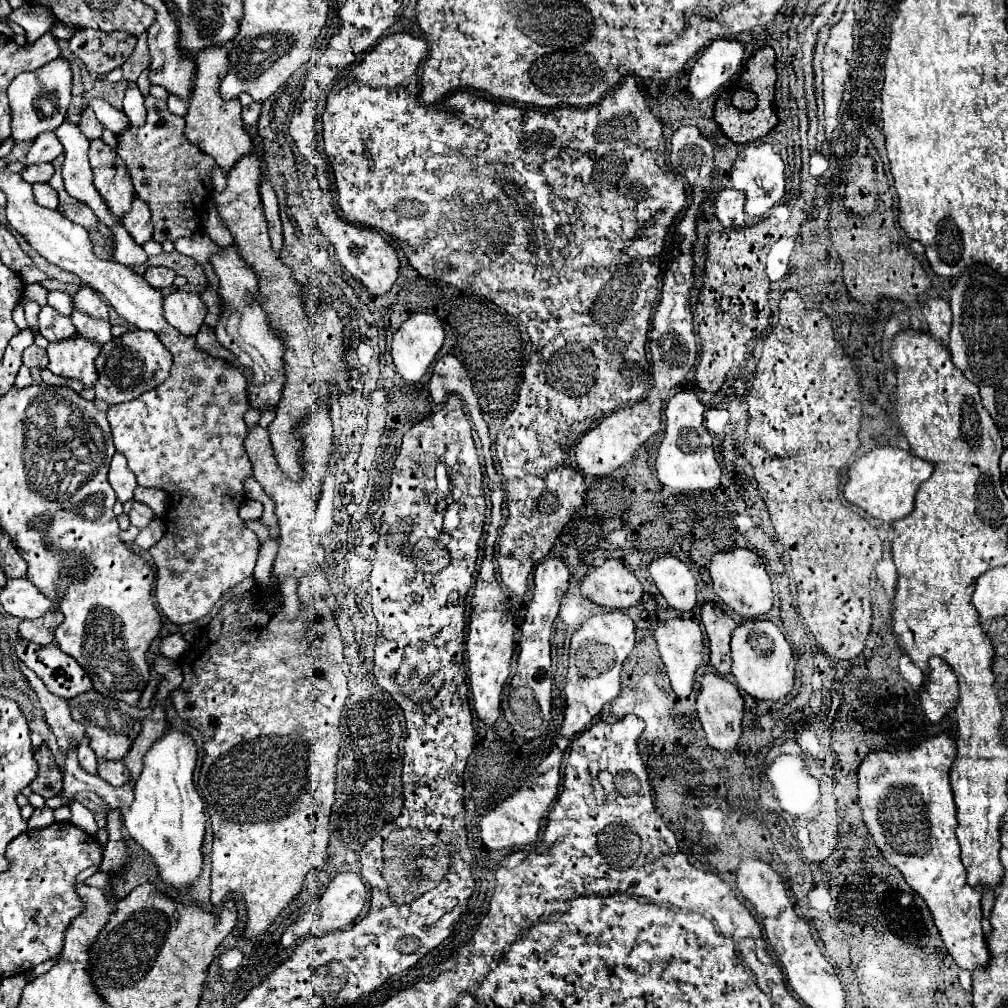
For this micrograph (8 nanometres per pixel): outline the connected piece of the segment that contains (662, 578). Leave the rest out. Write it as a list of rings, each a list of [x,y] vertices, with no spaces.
[[[663,556],[651,560],[647,564],[647,572],[653,578],[655,586],[669,602],[669,606],[677,608],[679,612],[691,612],[697,606],[697,590],[695,578],[691,576],[689,568],[677,560],[675,556]]]

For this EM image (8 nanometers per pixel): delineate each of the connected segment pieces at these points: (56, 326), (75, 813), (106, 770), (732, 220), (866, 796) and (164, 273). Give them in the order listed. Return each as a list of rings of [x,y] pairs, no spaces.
[[[43,306],[39,312],[39,332],[51,342],[61,342],[75,336],[75,326],[71,318],[61,316],[51,306]]]
[[[74,801],[69,805],[71,810],[71,820],[72,824],[75,824],[78,828],[87,832],[90,836],[95,837],[99,830],[97,823],[94,819],[92,812],[85,808],[81,803]]]
[[[99,762],[99,776],[113,786],[123,786],[131,780],[131,772],[123,762]]]
[[[723,188],[715,196],[715,216],[725,228],[743,226],[745,212],[743,212],[743,196],[733,188]]]
[[[943,732],[939,736],[931,736],[915,748],[909,750],[871,750],[861,766],[857,768],[857,790],[859,790],[859,806],[863,814],[863,822],[875,840],[875,846],[881,850],[885,860],[895,866],[905,882],[925,900],[931,910],[933,922],[945,942],[947,952],[953,956],[955,964],[963,970],[973,972],[975,968],[987,966],[989,952],[985,944],[985,936],[981,930],[981,886],[969,886],[965,868],[959,860],[959,844],[955,836],[957,818],[955,818],[955,802],[953,790],[949,786],[949,768],[955,758],[955,740],[951,732]]]
[[[149,266],[143,274],[143,278],[157,290],[161,288],[169,288],[173,286],[173,280],[175,280],[175,272],[169,270],[169,268],[163,268],[163,266]]]

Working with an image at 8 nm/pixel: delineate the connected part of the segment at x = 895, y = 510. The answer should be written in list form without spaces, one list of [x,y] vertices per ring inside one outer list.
[[[881,446],[881,448],[875,448],[863,454],[853,464],[849,464],[847,482],[843,486],[843,498],[877,520],[893,522],[913,512],[915,492],[919,484],[927,480],[931,474],[933,474],[931,462],[911,456],[911,452],[907,450],[899,450],[893,446]]]

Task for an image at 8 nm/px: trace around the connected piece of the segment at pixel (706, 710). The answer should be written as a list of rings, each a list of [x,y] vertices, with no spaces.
[[[705,672],[701,676],[701,690],[697,696],[697,716],[699,722],[707,734],[709,746],[715,750],[733,750],[737,748],[739,736],[741,736],[741,718],[743,718],[743,698],[735,684],[731,684],[727,678],[721,678],[717,674]]]

